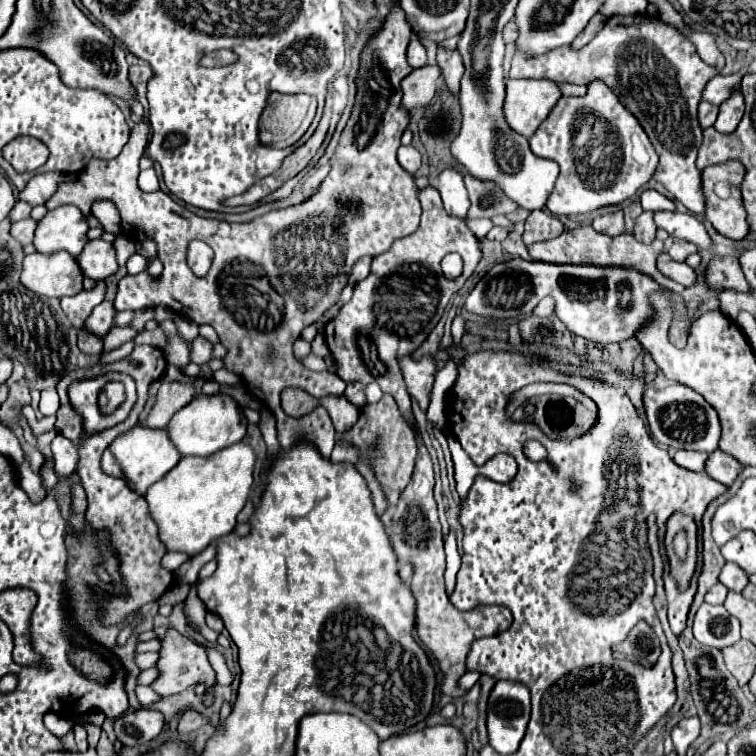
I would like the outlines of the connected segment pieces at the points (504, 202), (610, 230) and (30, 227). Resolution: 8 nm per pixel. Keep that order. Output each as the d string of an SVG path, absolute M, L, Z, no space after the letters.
M466 174L464 182L472 202L468 218L492 218L496 214L510 214L518 210L518 204L512 202L494 182L482 182L472 174Z
M616 210L616 212L610 212L610 214L598 216L598 218L594 218L592 226L594 226L594 230L598 230L602 234L618 236L618 234L624 232L624 214L622 214L622 210Z
M26 218L26 220L20 220L20 222L14 222L12 228L10 228L10 236L18 242L24 244L30 244L32 238L34 238L34 226L36 226L36 220L32 218Z

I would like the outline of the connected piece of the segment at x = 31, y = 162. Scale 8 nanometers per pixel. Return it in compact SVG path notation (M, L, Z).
M20 136L10 140L4 150L4 158L18 170L18 172L34 171L48 159L49 150L45 144L30 136Z

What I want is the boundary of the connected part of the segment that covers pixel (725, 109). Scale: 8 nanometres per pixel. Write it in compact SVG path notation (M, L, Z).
M734 88L730 98L720 104L720 114L718 114L718 120L716 120L714 128L718 132L730 134L732 130L736 130L742 114L744 114L744 94L742 94L740 88L738 90Z

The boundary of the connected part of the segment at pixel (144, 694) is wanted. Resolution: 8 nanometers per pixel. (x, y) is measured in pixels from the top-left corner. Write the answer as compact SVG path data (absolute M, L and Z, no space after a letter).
M136 686L136 698L142 706L148 706L148 704L160 700L160 696L156 696L148 686Z

